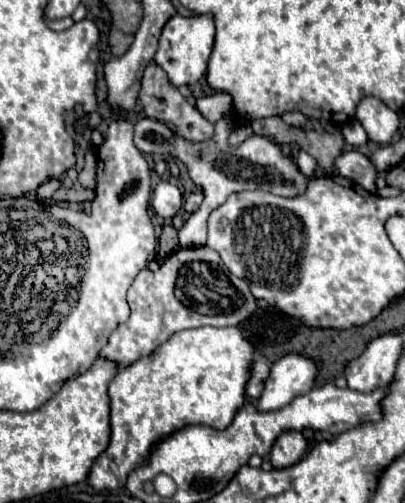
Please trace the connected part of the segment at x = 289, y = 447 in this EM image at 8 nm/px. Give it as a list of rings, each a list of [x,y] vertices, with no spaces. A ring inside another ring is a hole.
[[[285,431],[277,437],[271,449],[271,463],[273,467],[287,467],[293,465],[303,457],[307,449],[307,441],[301,431]]]

